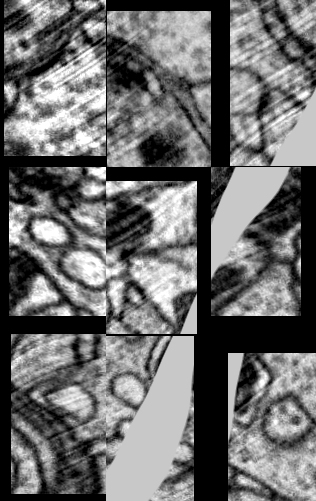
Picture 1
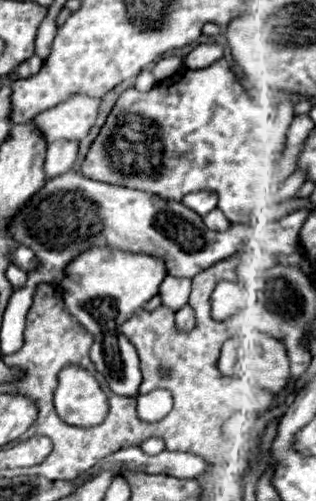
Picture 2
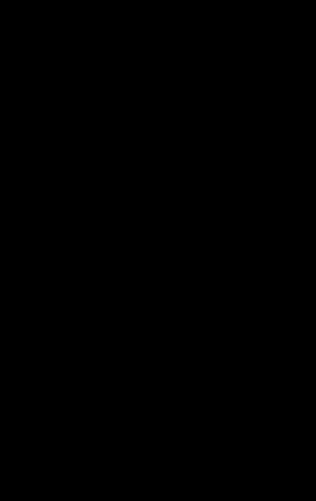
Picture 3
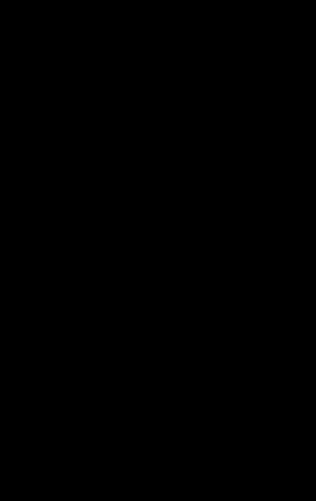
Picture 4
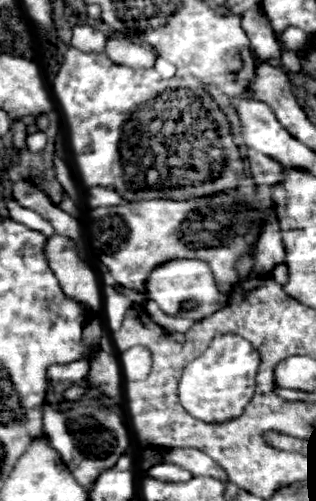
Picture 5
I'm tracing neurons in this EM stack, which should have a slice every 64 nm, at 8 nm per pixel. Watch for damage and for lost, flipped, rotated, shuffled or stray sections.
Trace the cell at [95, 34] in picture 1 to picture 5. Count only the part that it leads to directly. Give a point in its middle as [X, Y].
[84, 39]

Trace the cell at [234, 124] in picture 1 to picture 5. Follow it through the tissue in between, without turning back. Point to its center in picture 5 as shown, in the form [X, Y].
[265, 172]

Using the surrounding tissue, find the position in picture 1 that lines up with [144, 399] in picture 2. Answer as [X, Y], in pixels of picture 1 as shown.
[141, 386]

